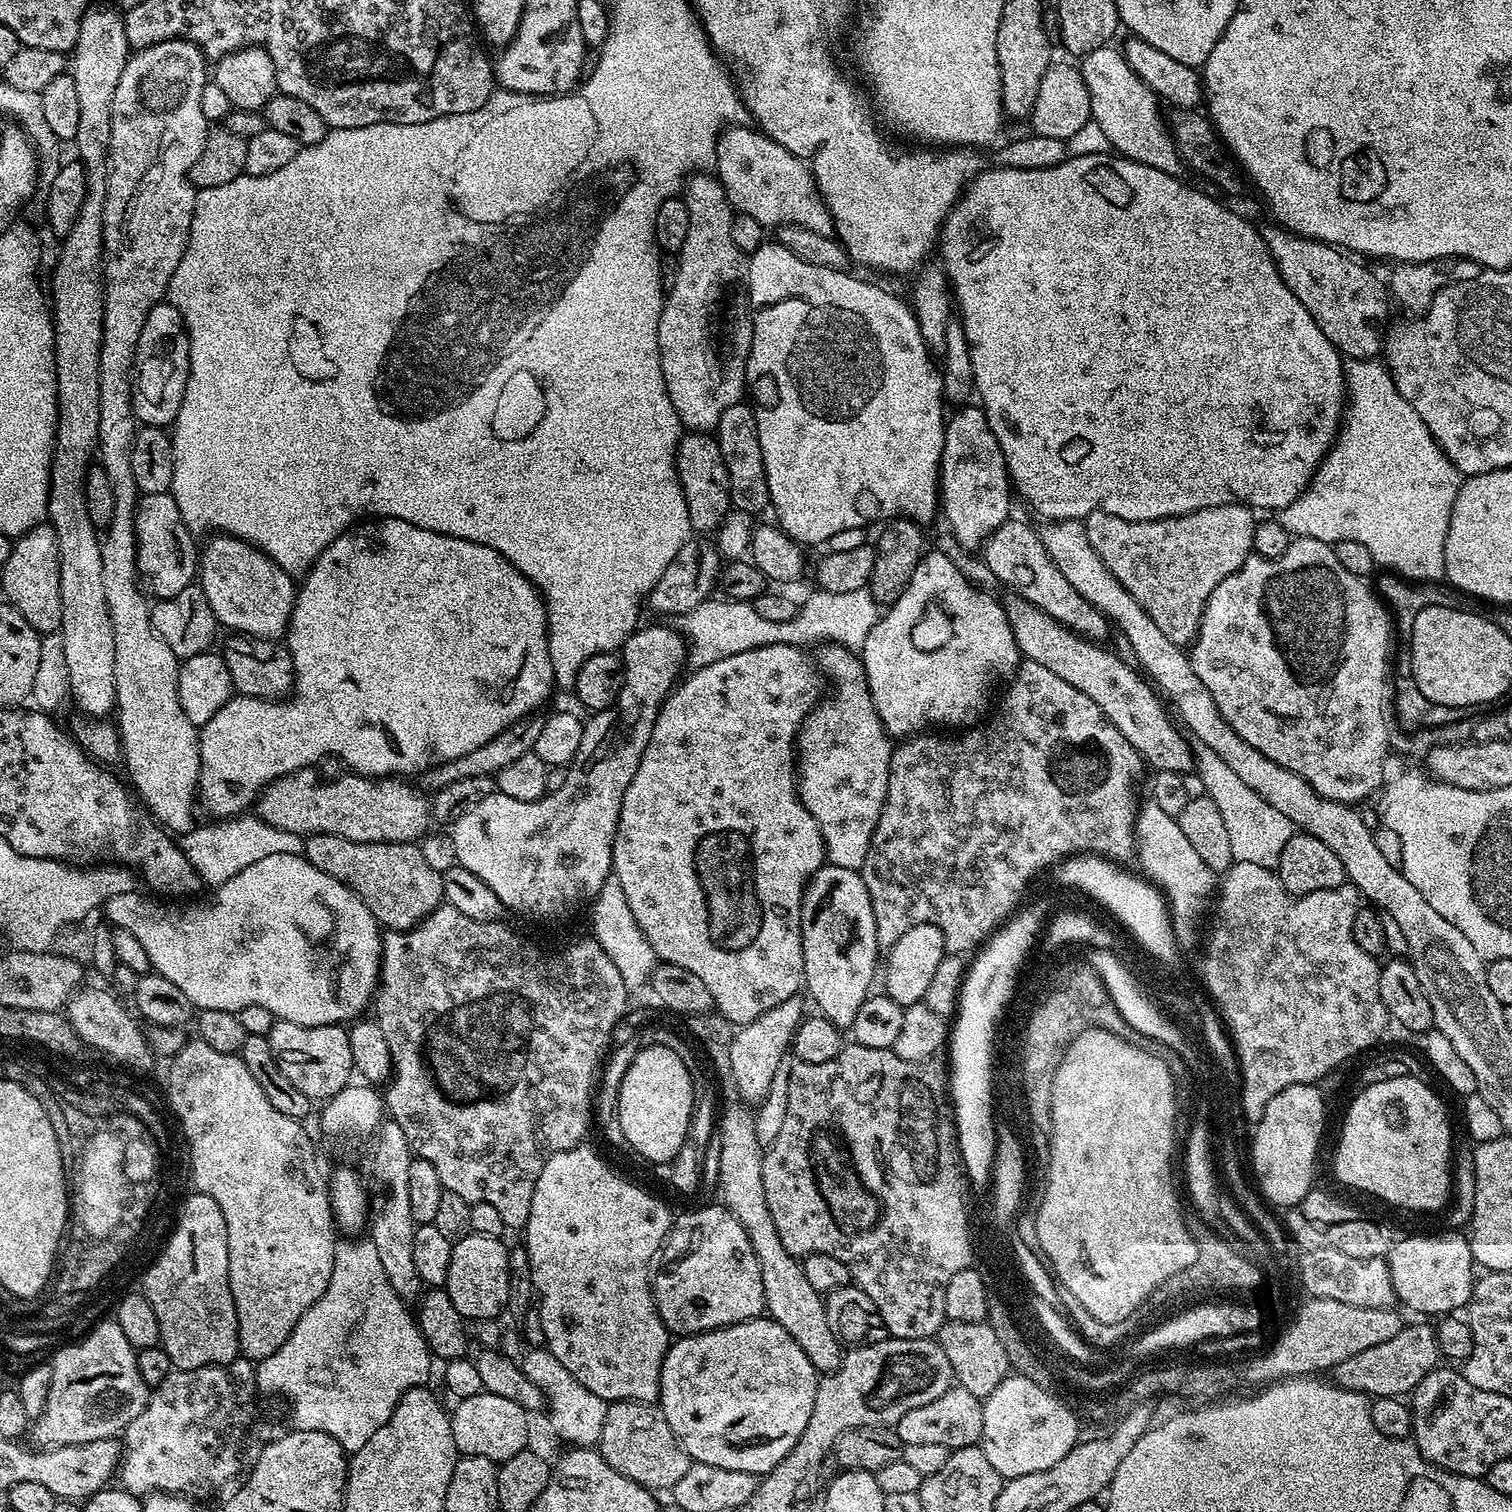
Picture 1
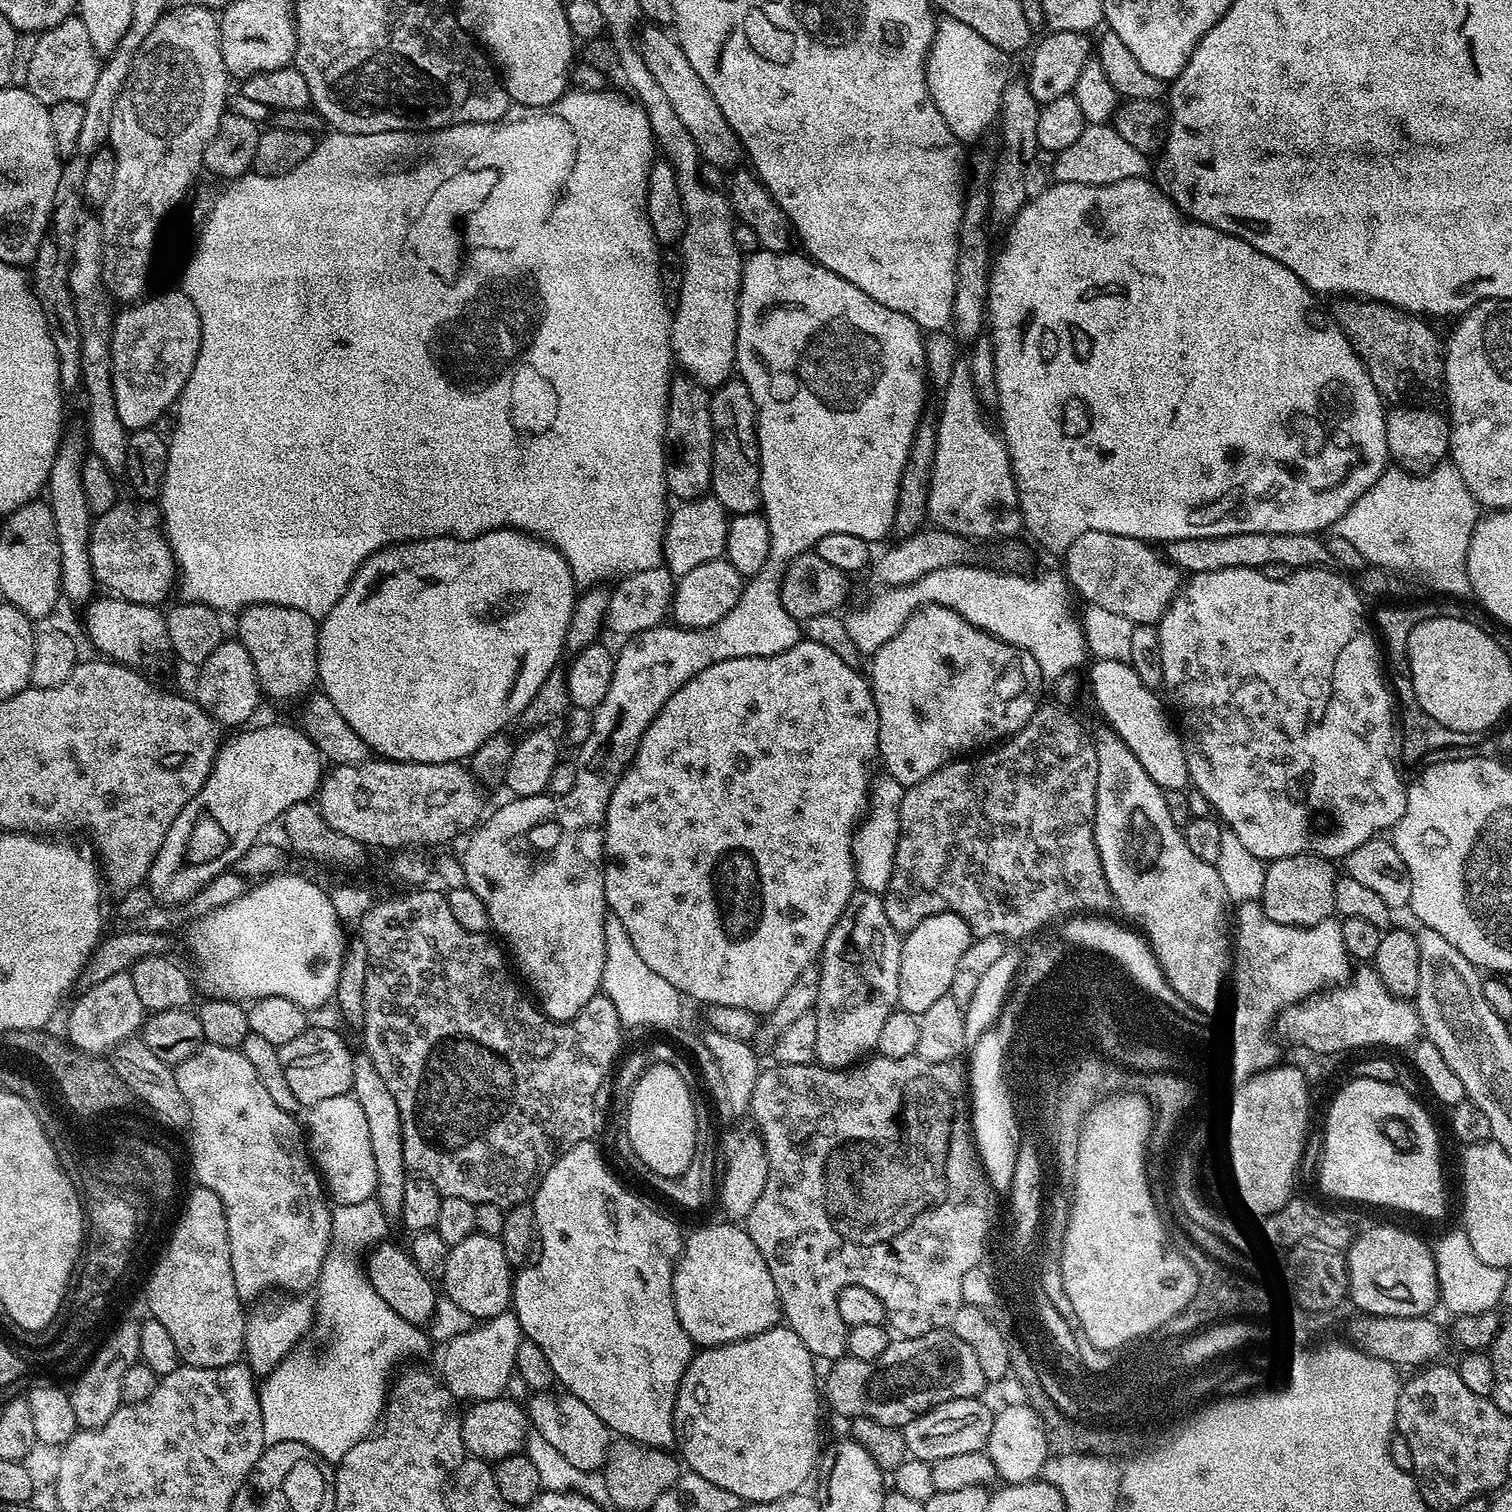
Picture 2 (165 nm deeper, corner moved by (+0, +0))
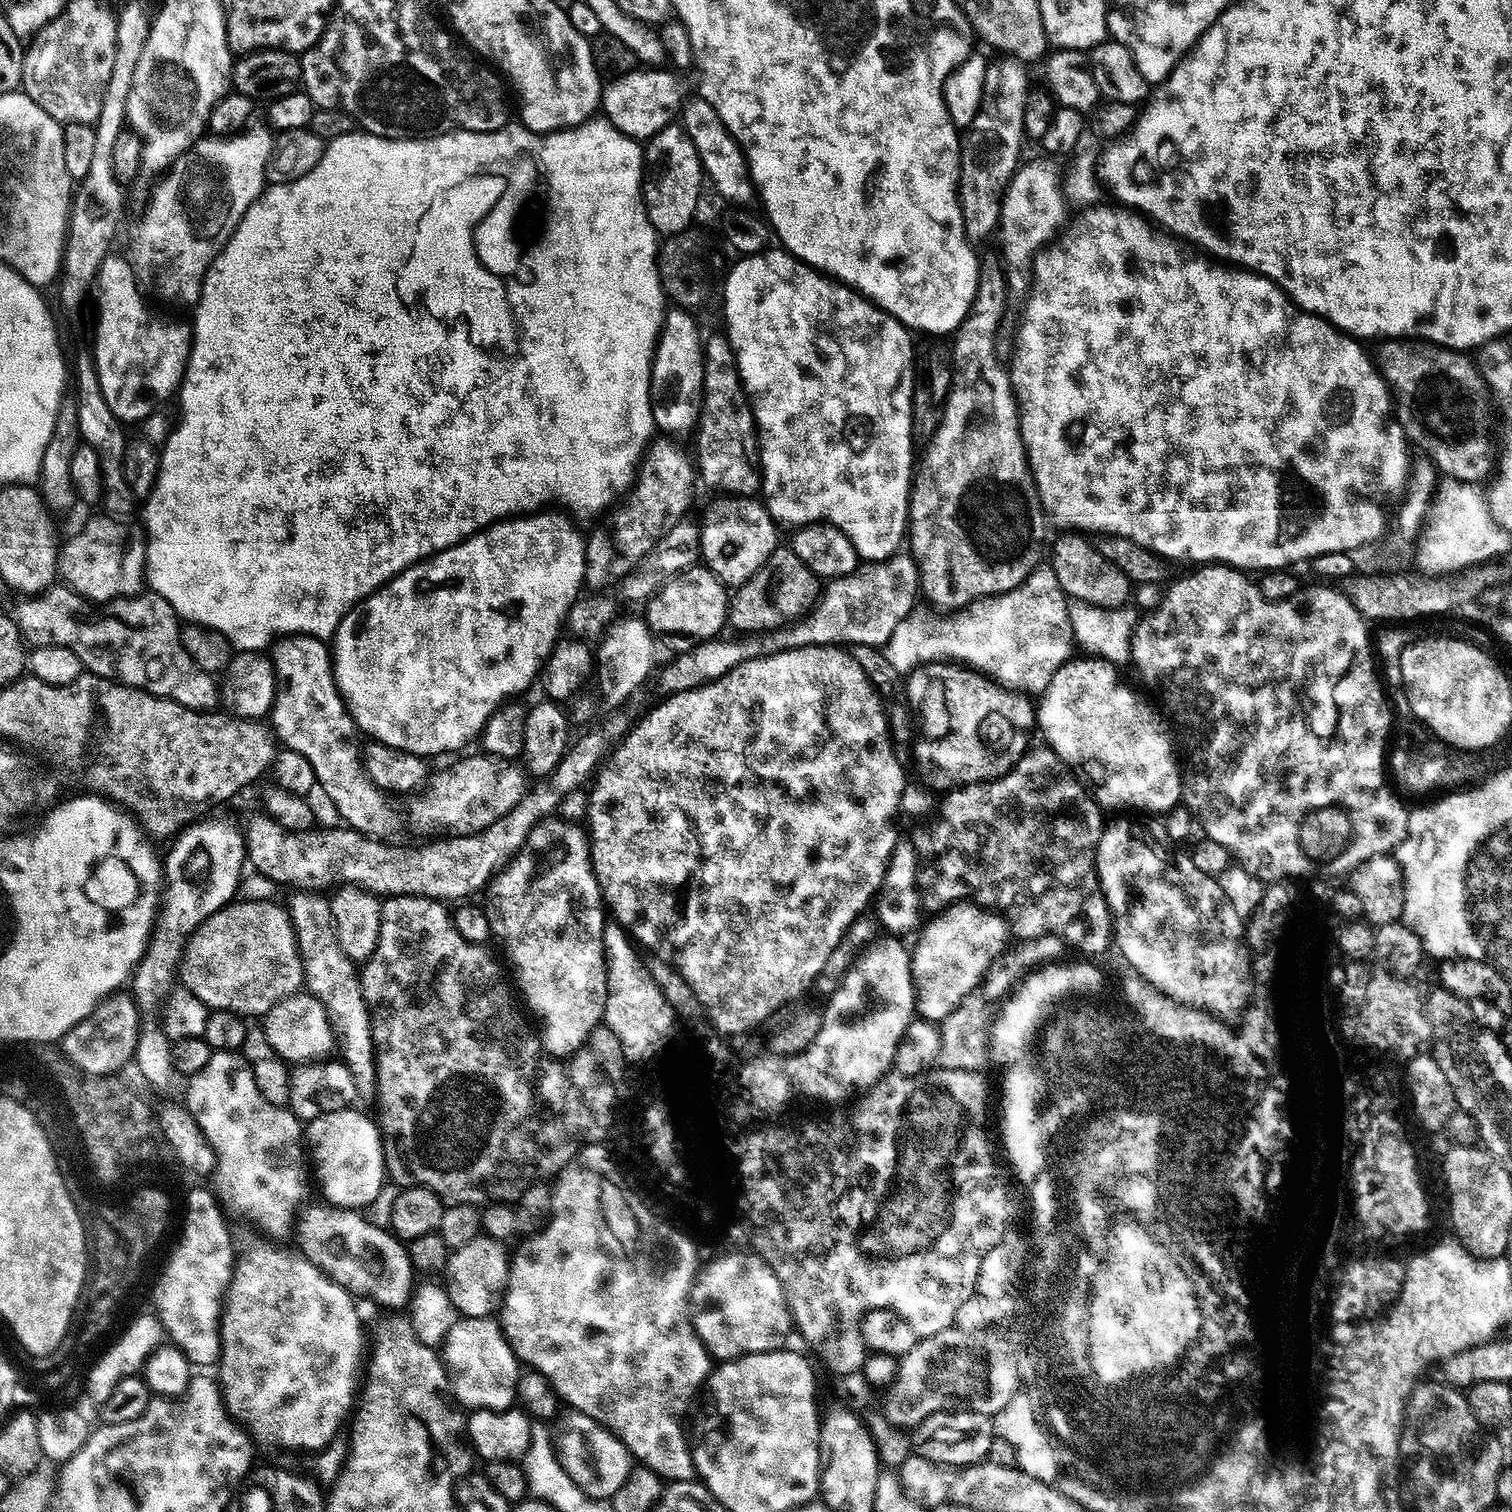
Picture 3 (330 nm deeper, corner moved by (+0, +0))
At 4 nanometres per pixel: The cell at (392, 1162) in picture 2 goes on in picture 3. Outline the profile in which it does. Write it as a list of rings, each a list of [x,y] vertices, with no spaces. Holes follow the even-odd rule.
[[[298,890],[288,901],[289,916],[295,928],[296,941],[304,962],[305,987],[318,998],[327,1010],[332,1032],[336,1036],[337,1051],[341,1061],[350,1070],[354,1086],[361,1097],[375,1095],[376,1060],[373,1050],[373,1032],[368,1007],[361,992],[359,969],[355,961],[341,949],[337,924],[331,901],[323,893],[314,890]]]

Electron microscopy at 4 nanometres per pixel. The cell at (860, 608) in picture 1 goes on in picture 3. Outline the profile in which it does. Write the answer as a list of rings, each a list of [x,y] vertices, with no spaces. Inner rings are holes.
[[[1041,566],[1035,568],[1014,590],[997,596],[983,596],[951,614],[930,616],[921,610],[913,611],[911,616],[902,618],[902,622],[894,626],[894,634],[890,634],[882,651],[886,662],[890,662],[890,666],[901,674],[913,672],[924,664],[955,662],[984,673],[1004,688],[1036,698],[1046,690],[1046,686],[1050,686],[1050,678],[1054,678],[1057,670],[1073,655],[1070,614],[1066,614],[1068,602],[1069,597],[1064,595],[1052,567]]]

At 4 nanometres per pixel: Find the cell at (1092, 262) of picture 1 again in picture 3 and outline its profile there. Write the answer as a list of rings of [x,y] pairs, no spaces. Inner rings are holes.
[[[1123,206],[1102,207],[1085,207],[1079,213],[1081,216],[1077,218],[1076,224],[1069,223],[1058,242],[1042,248],[1037,254],[1033,264],[1032,289],[1028,294],[1027,303],[1023,306],[1019,328],[1016,331],[1016,346],[1010,361],[1012,391],[1016,393],[1016,407],[1020,414],[1020,437],[1024,439],[1024,449],[1028,455],[1028,469],[1032,471],[1032,477],[1040,495],[1040,504],[1050,517],[1051,523],[1053,520],[1054,523],[1061,524],[1061,529],[1064,530],[1083,530],[1088,534],[1107,534],[1130,538],[1130,542],[1138,542],[1138,546],[1148,548],[1165,561],[1189,560],[1192,566],[1227,564],[1229,568],[1241,570],[1252,570],[1248,568],[1284,570],[1292,566],[1288,564],[1300,564],[1303,560],[1304,563],[1311,562],[1318,554],[1355,553],[1356,548],[1362,547],[1363,544],[1374,543],[1375,545],[1385,535],[1390,524],[1390,516],[1384,513],[1384,507],[1392,503],[1395,505],[1407,489],[1410,473],[1410,459],[1408,460],[1410,445],[1402,426],[1396,420],[1394,401],[1388,383],[1381,376],[1380,369],[1374,363],[1373,357],[1364,353],[1365,345],[1359,339],[1349,336],[1347,332],[1340,331],[1329,320],[1297,310],[1292,301],[1288,299],[1287,294],[1273,280],[1267,280],[1265,276],[1259,276],[1247,270],[1239,270],[1234,266],[1221,266],[1208,258],[1195,260],[1192,256],[1184,256],[1183,250],[1179,248],[1181,245],[1171,235],[1153,227],[1143,215]]]

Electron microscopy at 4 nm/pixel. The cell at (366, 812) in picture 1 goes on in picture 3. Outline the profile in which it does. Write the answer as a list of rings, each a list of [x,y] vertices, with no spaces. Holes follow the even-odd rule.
[[[487,754],[479,755],[461,755],[456,758],[461,758],[461,760],[456,760],[449,768],[442,769],[437,776],[435,773],[430,787],[421,791],[413,799],[417,799],[412,804],[413,818],[422,827],[436,832],[432,834],[469,836],[486,830],[486,826],[490,826],[490,822],[498,822],[498,818],[502,818],[502,814],[514,810],[514,806],[518,806],[518,802],[528,791],[529,777],[521,765],[521,769],[519,768],[516,760],[507,760],[501,756]]]

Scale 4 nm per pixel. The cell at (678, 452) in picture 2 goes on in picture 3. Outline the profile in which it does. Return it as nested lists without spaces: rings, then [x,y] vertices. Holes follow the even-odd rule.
[[[671,307],[664,317],[651,370],[651,414],[656,428],[666,434],[688,433],[699,423],[700,404],[704,391],[704,336],[691,311]]]

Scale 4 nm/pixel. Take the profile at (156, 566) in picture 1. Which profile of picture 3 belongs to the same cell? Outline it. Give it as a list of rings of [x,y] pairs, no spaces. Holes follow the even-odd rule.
[[[97,514],[88,520],[68,541],[59,545],[56,554],[56,574],[59,583],[84,597],[96,606],[103,606],[109,600],[122,596],[137,595],[145,587],[143,535],[135,536],[124,522],[111,520]]]

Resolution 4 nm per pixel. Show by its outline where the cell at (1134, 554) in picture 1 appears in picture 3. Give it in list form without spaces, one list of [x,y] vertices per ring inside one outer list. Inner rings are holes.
[[[1068,530],[1056,541],[1050,544],[1050,566],[1062,586],[1064,595],[1082,602],[1090,602],[1094,606],[1103,608],[1122,608],[1129,603],[1128,595],[1134,591],[1133,585],[1102,554],[1098,554],[1095,543],[1087,535],[1077,534],[1075,531]],[[1088,539],[1088,540],[1087,540]],[[1052,556],[1052,560],[1051,560]]]

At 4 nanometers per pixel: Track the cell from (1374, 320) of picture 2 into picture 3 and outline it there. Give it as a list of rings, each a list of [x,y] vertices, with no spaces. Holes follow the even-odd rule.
[[[1385,340],[1379,348],[1380,353],[1375,353],[1374,360],[1381,376],[1388,383],[1396,420],[1402,426],[1409,445],[1416,447],[1417,444],[1424,451],[1421,453],[1436,465],[1437,473],[1447,479],[1474,485],[1479,485],[1480,480],[1487,481],[1498,464],[1497,413],[1494,411],[1492,391],[1484,381],[1479,363],[1473,357],[1471,360],[1467,351],[1443,348],[1440,344],[1430,344],[1426,340]]]

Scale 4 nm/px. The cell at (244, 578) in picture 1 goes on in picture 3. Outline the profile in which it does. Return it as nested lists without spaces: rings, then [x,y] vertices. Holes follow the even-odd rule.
[[[284,636],[271,645],[270,659],[276,671],[276,700],[272,703],[270,727],[279,743],[289,752],[302,754],[306,762],[310,762],[310,770],[314,770],[316,784],[324,791],[324,796],[336,807],[347,827],[363,836],[381,842],[391,841],[392,824],[400,820],[398,813],[392,809],[389,793],[382,791],[368,776],[364,768],[362,755],[362,733],[356,727],[356,718],[349,714],[340,697],[336,685],[336,675],[332,673],[332,653],[329,645],[313,636]]]

